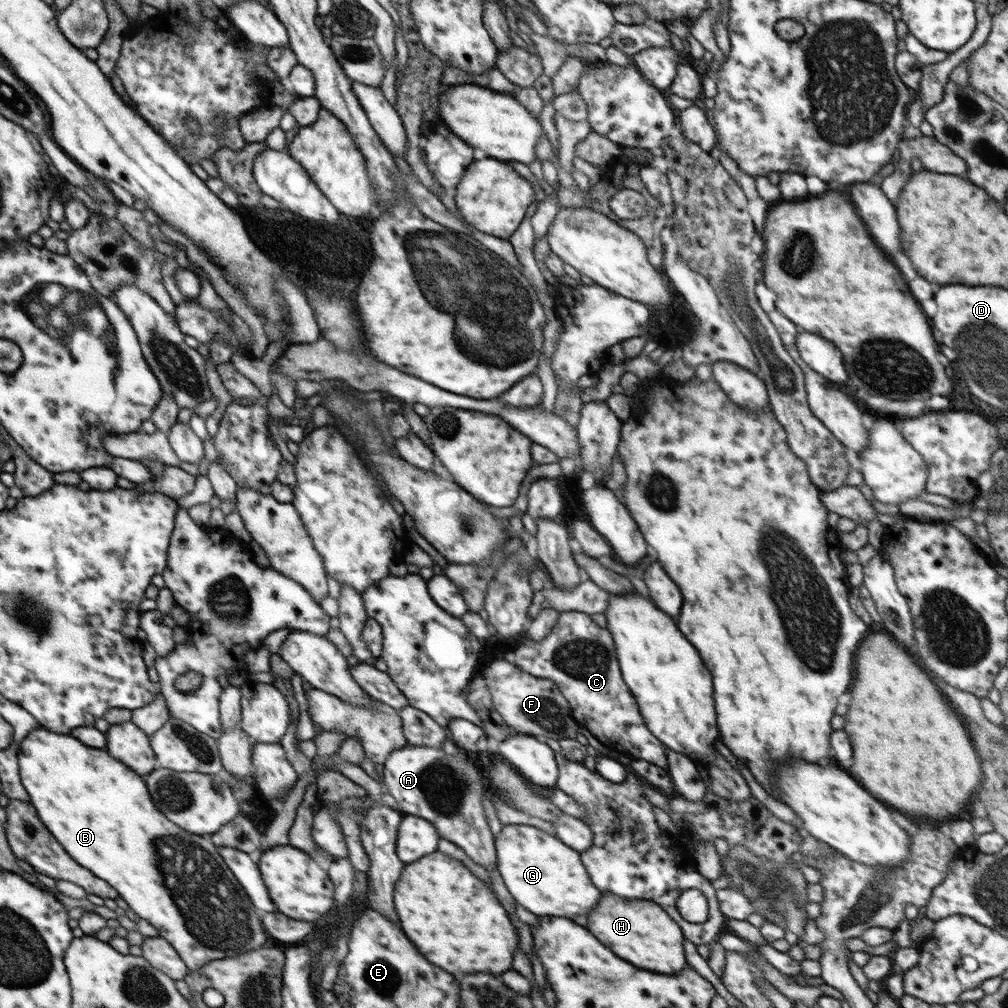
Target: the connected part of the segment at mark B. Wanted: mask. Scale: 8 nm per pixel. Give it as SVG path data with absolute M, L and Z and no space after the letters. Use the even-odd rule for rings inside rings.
M42 726L23 741L18 758L24 788L43 824L54 834L55 839L84 868L91 869L97 877L117 889L119 896L140 918L155 926L159 936L176 949L190 971L198 971L208 962L222 958L236 958L260 948L268 940L248 894L222 862L210 837L184 832L162 812L158 812L143 777L130 765L112 757L106 749L91 748L79 738ZM192 892L196 892L200 900L192 900Z

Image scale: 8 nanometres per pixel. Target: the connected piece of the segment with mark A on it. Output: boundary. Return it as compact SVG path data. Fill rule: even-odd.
M409 745L394 750L386 759L382 768L383 780L392 798L398 802L403 815L418 816L436 827L440 837L450 840L480 866L490 870L496 864L495 839L492 836L487 819L480 804L480 796L486 793L482 784L482 774L468 760L462 762L460 756L449 756L443 748Z

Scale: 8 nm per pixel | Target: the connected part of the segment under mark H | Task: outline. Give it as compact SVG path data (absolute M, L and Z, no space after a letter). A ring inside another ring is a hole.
M606 892L600 898L600 904L592 910L592 914L588 914L588 930L608 948L612 948L612 952L616 952L616 956L628 960L630 964L638 966L641 969L648 969L665 975L677 976L679 970L687 966L684 947L682 943L685 940L683 931L676 924L675 920L653 900L634 899L626 900L620 896L612 896L612 893Z

